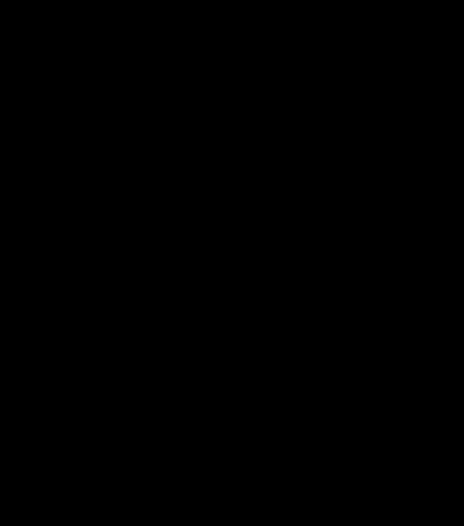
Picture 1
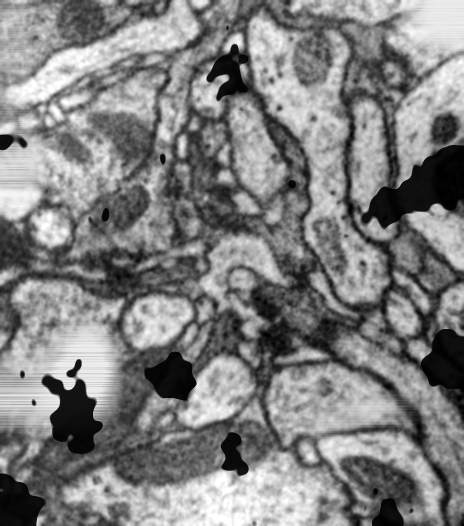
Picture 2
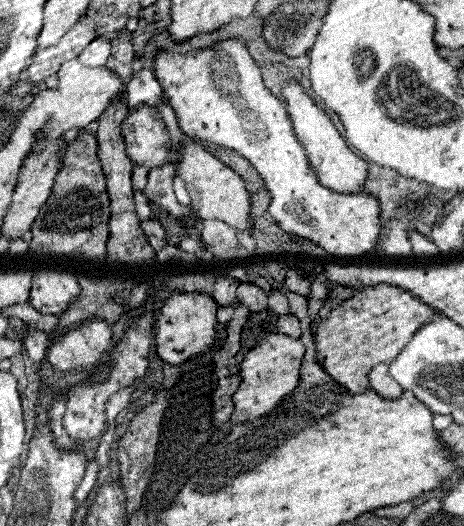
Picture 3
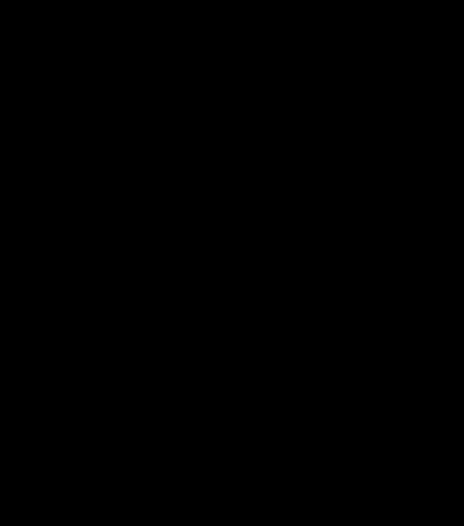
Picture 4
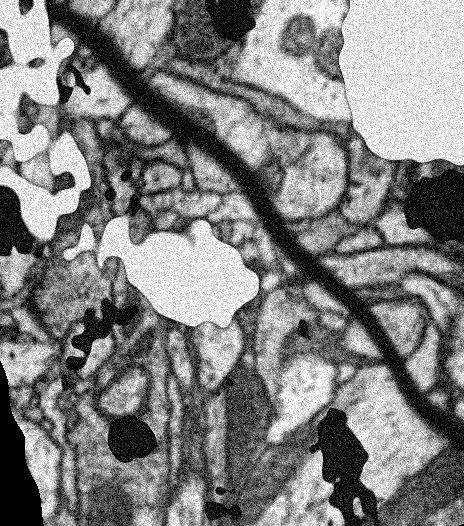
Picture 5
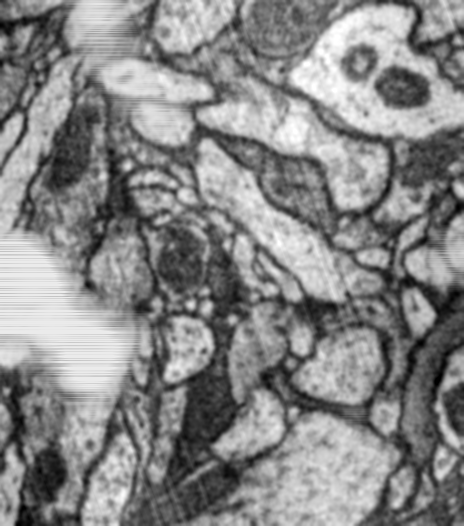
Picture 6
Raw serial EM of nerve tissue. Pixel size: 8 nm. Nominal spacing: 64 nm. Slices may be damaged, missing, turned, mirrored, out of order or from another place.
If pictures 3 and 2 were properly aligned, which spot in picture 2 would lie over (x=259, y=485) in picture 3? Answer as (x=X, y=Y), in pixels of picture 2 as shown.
(x=162, y=499)

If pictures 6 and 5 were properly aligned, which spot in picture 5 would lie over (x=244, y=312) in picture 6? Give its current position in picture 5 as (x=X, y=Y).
(x=265, y=293)

